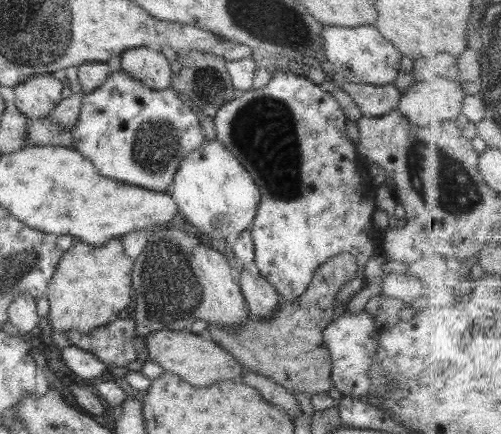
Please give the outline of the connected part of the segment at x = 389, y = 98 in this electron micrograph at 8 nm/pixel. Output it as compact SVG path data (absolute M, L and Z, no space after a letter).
M345 83L343 90L354 99L364 116L380 117L397 109L401 91L392 83L370 85Z

